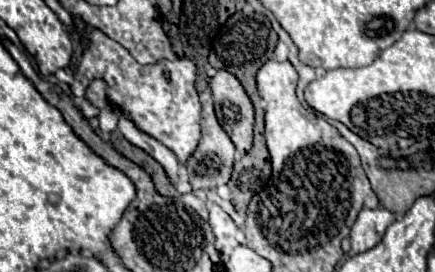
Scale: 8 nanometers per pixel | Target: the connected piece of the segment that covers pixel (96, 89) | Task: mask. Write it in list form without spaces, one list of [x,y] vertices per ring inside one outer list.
[[[94,80],[90,86],[88,86],[88,92],[86,92],[86,98],[98,106],[98,108],[104,108],[108,104],[106,100],[106,84],[102,80]]]

